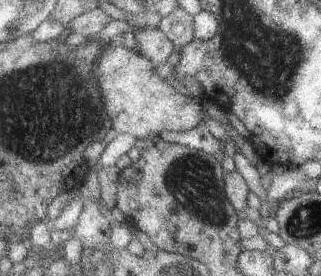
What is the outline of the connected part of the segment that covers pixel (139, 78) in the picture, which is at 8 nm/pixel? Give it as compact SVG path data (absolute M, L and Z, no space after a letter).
M118 39L104 54L98 62L98 80L102 86L106 100L106 112L112 118L113 130L119 134L128 133L137 139L160 137L165 132L188 132L203 124L202 114L206 111L192 96L180 93L173 88L165 78L161 78L154 70L153 63L138 51L130 50L122 46Z

